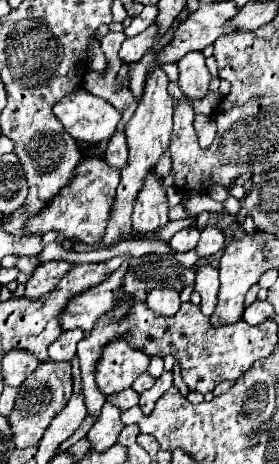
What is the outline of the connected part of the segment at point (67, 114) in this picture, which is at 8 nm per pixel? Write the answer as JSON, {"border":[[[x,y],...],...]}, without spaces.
{"border":[[[79,88],[53,108],[55,116],[77,142],[99,144],[113,136],[121,114],[103,98]]]}

